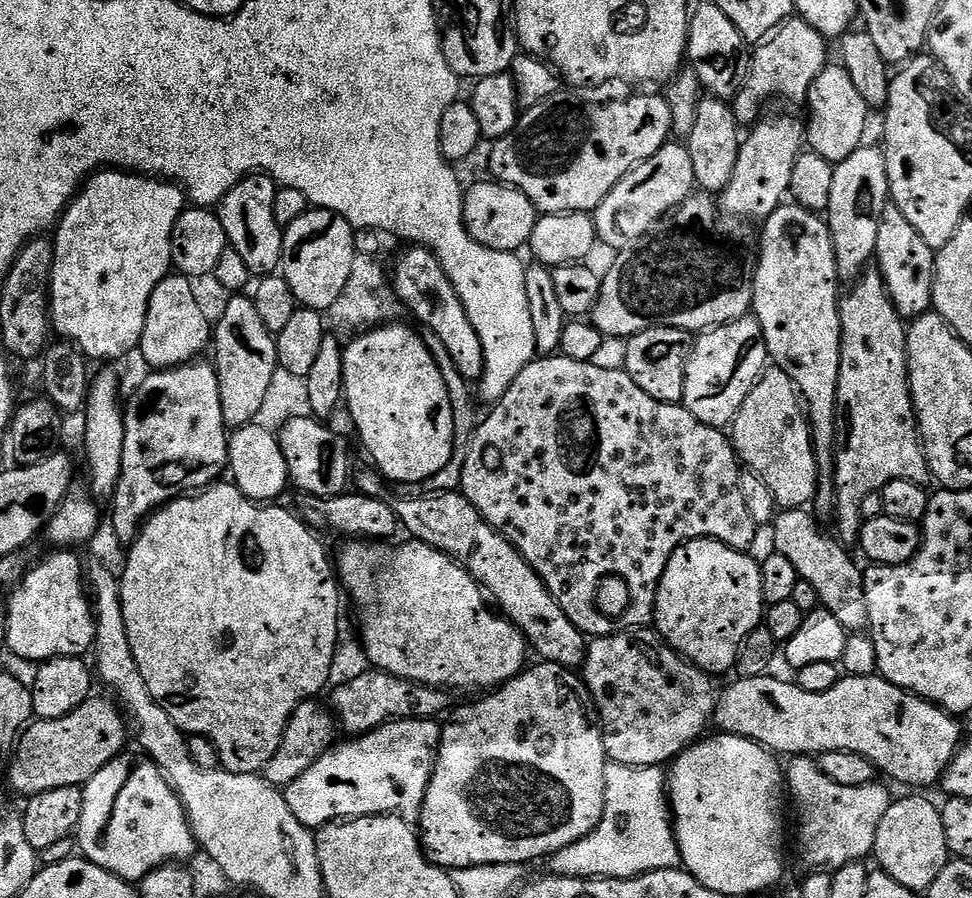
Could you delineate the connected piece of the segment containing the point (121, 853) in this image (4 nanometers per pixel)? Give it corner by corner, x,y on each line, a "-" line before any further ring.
128,755
115,756
110,763
102,766
102,770
98,770
98,774
94,774
94,778
83,785
82,814
74,836
75,839
80,839
83,859
102,866
102,870
110,870
110,874
118,878
138,882
164,864
188,862
192,855
197,855
198,845
192,828
188,825
180,797
160,773
158,766
143,755

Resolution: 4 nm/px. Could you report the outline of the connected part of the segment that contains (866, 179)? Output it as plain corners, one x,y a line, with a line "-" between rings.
862,146
850,154
850,158
835,165
834,182
830,185
826,223
834,242
836,275
841,281
855,281
873,263
878,246
878,226
882,214
890,207
886,158
879,147
868,147

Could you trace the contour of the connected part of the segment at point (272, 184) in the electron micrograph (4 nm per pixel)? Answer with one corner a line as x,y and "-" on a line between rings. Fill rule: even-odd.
249,174
218,205
218,215
230,247
238,250
238,255
245,260
246,266
256,278
273,275
281,267
284,258
284,229
278,226
278,222
274,222
274,194
277,187
276,181
267,174

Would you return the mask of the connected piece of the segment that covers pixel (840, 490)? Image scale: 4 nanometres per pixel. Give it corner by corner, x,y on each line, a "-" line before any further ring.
865,271
849,288
840,302
834,521
843,543
852,546
858,540
860,507
867,496
877,495
892,480
927,485
930,473
908,388
906,321
892,304
879,271

